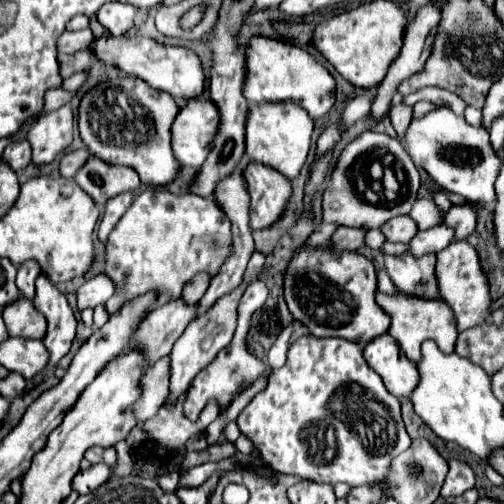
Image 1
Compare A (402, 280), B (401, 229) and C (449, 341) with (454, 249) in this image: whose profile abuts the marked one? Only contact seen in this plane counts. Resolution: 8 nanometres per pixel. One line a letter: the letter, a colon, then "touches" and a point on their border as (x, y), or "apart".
A: touches (435, 274)
B: apart
C: touches (452, 311)

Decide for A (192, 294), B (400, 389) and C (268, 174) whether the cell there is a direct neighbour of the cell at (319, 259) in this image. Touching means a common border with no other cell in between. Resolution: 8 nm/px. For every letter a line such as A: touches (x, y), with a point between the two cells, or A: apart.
A: apart
B: touches (375, 337)
C: apart

